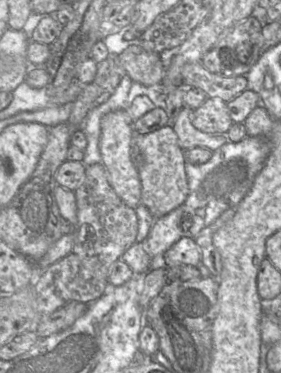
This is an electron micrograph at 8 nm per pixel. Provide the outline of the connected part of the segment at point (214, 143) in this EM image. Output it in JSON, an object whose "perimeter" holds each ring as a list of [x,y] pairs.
{"perimeter":[[[183,107],[174,123],[169,124],[177,134],[179,146],[183,150],[205,147],[214,151],[228,142],[226,134],[204,133],[194,127],[192,114],[192,109]]]}

